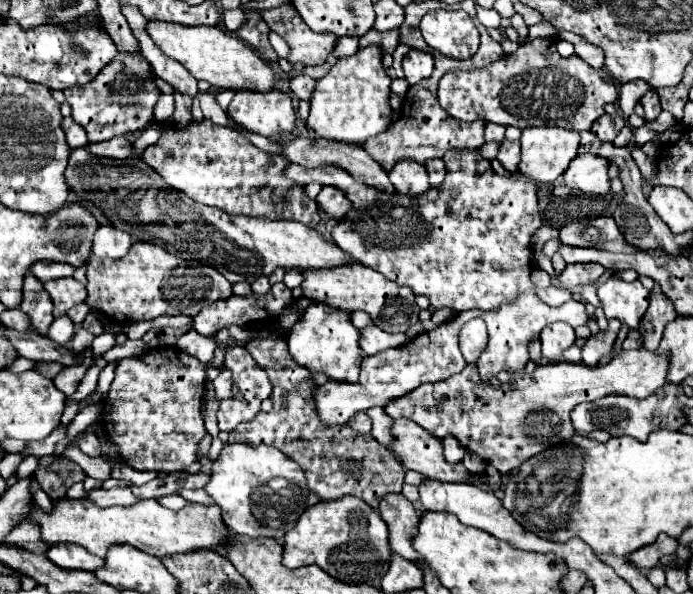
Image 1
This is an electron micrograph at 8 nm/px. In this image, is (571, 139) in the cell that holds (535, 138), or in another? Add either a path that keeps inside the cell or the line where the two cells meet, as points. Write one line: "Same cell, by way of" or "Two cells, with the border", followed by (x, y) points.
Same cell, by way of (553, 142)

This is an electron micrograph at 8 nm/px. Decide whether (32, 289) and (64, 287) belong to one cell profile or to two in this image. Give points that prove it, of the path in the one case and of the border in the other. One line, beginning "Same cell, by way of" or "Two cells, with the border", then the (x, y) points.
Two cells, with the border (43, 283), (43, 286), (47, 289), (48, 295), (52, 298), (52, 313), (54, 318)

